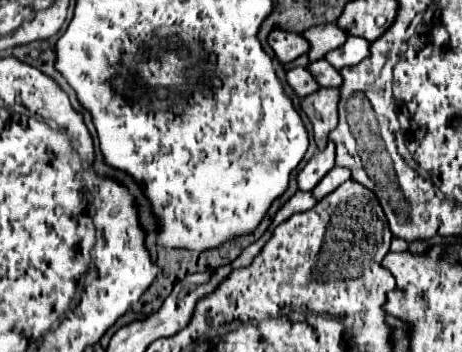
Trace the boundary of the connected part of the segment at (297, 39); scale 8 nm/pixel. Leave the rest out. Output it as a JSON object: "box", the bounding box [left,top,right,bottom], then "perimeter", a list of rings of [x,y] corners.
{"box":[267,30,309,62],"perimeter":[[[271,30],[271,34],[267,36],[267,42],[273,48],[279,62],[291,62],[297,56],[305,54],[309,48],[307,40],[301,34],[293,34],[285,30]]]}

